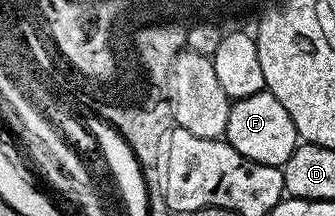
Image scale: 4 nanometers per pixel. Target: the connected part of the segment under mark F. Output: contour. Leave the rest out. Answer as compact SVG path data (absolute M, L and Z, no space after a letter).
M267 90L236 100L230 106L224 138L251 161L283 168L299 144L299 136L287 109Z

